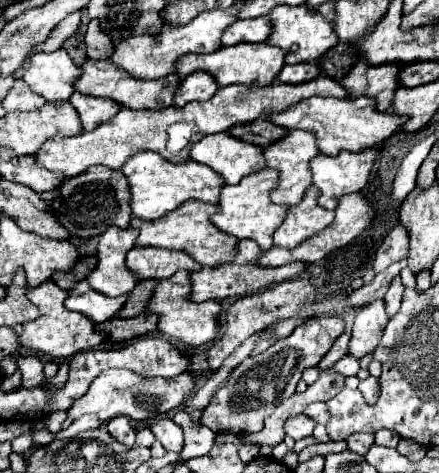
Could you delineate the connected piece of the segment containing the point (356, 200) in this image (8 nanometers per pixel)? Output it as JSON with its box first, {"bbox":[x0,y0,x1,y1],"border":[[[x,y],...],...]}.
{"bbox":[258,194,374,266],"border":[[[350,194],[350,196],[342,196],[338,200],[338,206],[334,210],[334,224],[326,226],[324,232],[318,232],[314,236],[310,236],[310,240],[304,240],[302,244],[298,244],[298,248],[292,248],[292,250],[286,250],[286,248],[278,248],[278,246],[272,246],[268,252],[264,252],[260,258],[258,258],[258,266],[284,266],[288,262],[318,262],[320,258],[324,258],[326,254],[334,252],[336,248],[342,248],[346,246],[348,242],[352,242],[362,230],[366,230],[374,218],[374,210],[372,206],[364,200],[362,194]]]}

